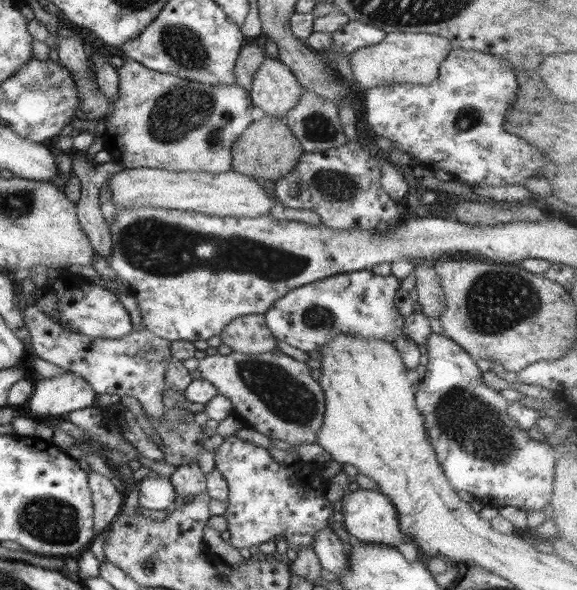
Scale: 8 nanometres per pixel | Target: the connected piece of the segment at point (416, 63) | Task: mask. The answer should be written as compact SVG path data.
M392 32L376 45L362 47L349 55L356 79L356 91L392 83L428 85L438 76L441 63L452 52L449 39L426 32Z

